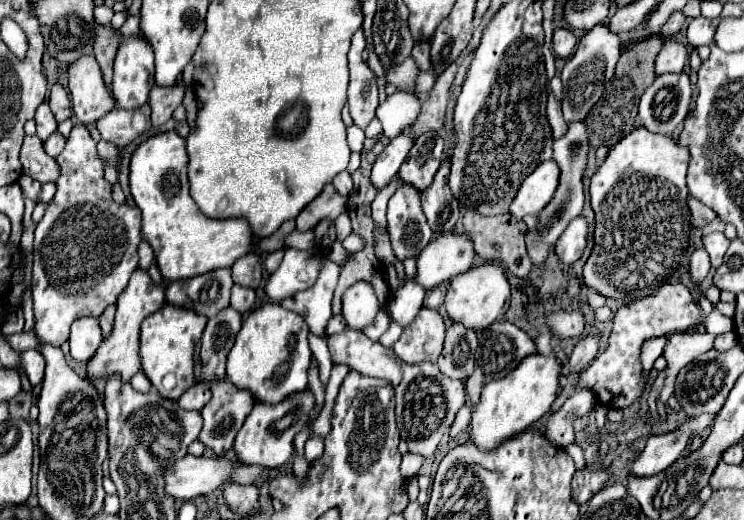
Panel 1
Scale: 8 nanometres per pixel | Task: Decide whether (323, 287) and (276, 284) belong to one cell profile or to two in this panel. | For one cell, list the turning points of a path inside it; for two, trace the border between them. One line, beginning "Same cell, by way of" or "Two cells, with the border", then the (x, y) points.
Two cells, with the border (281, 304), (283, 299), (292, 297), (303, 289), (308, 289), (317, 280), (321, 266), (319, 251)

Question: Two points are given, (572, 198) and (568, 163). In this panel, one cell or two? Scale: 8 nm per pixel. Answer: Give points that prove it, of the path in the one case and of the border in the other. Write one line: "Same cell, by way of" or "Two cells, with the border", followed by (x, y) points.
Same cell, by way of (568, 181)

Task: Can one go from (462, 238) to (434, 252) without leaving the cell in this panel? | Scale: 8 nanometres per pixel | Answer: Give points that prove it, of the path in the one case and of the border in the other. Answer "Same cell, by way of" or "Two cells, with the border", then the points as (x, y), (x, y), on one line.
Same cell, by way of (448, 250)

